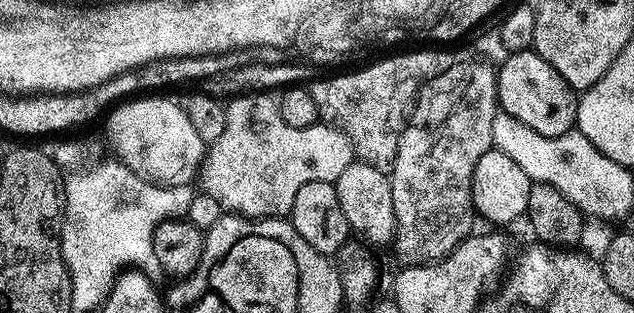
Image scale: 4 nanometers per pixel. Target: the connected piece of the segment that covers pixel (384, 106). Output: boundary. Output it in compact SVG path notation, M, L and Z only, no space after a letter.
M445 50L435 52L401 52L386 60L377 60L358 72L345 72L342 76L329 76L308 85L311 98L315 98L318 117L324 123L340 128L351 142L356 159L382 170L392 169L393 148L398 146L397 128L401 128L401 108L409 100L409 92L417 88L417 80L433 76L437 68L445 65Z

